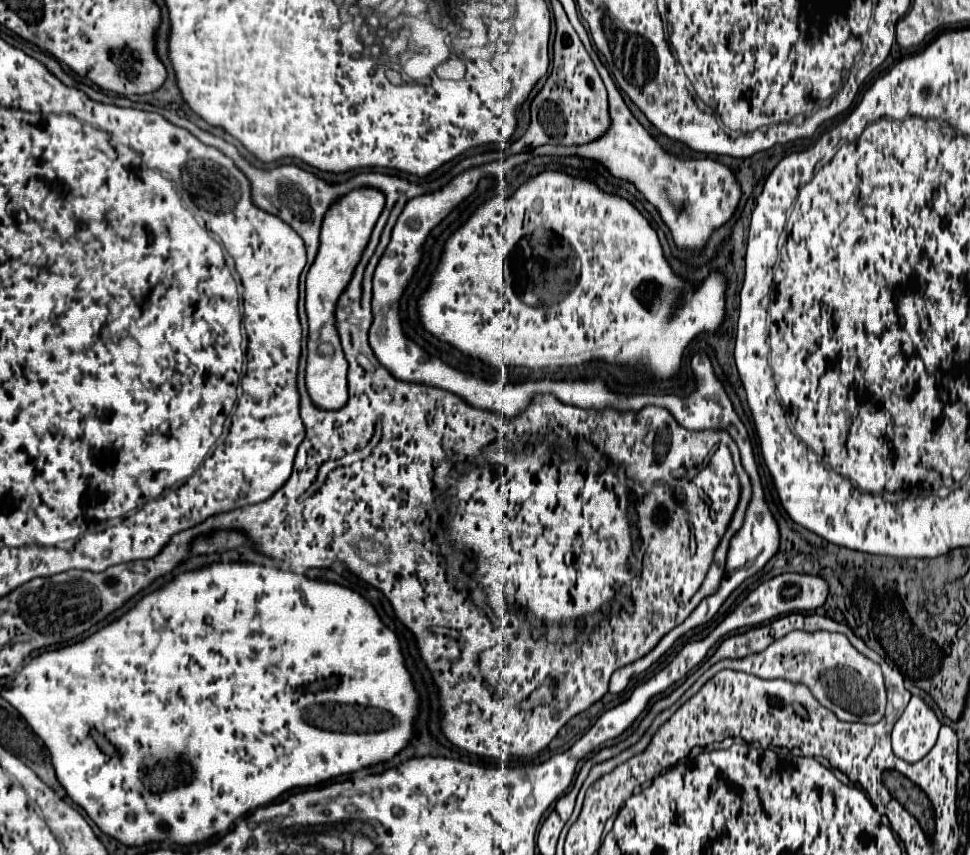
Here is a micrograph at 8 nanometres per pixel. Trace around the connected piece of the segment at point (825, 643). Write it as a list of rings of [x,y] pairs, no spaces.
[[[790,632],[790,636],[776,640],[758,656],[748,656],[746,660],[720,660],[716,666],[720,670],[730,668],[758,678],[786,678],[790,682],[802,682],[812,690],[822,706],[830,708],[844,722],[876,724],[884,718],[886,688],[882,670],[876,662],[860,654],[844,634]]]

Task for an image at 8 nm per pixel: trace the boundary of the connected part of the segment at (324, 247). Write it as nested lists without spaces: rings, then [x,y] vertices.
[[[360,188],[346,194],[322,222],[320,250],[306,276],[306,312],[308,312],[308,366],[306,366],[306,388],[314,398],[314,404],[326,410],[338,410],[348,400],[348,360],[344,356],[338,330],[336,330],[336,304],[352,280],[352,274],[368,246],[374,224],[384,208],[384,196],[378,190]]]

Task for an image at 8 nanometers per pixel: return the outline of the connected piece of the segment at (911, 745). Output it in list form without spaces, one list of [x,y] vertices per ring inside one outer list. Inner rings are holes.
[[[912,696],[910,704],[892,730],[894,754],[906,762],[922,760],[936,744],[940,718],[922,696]]]

